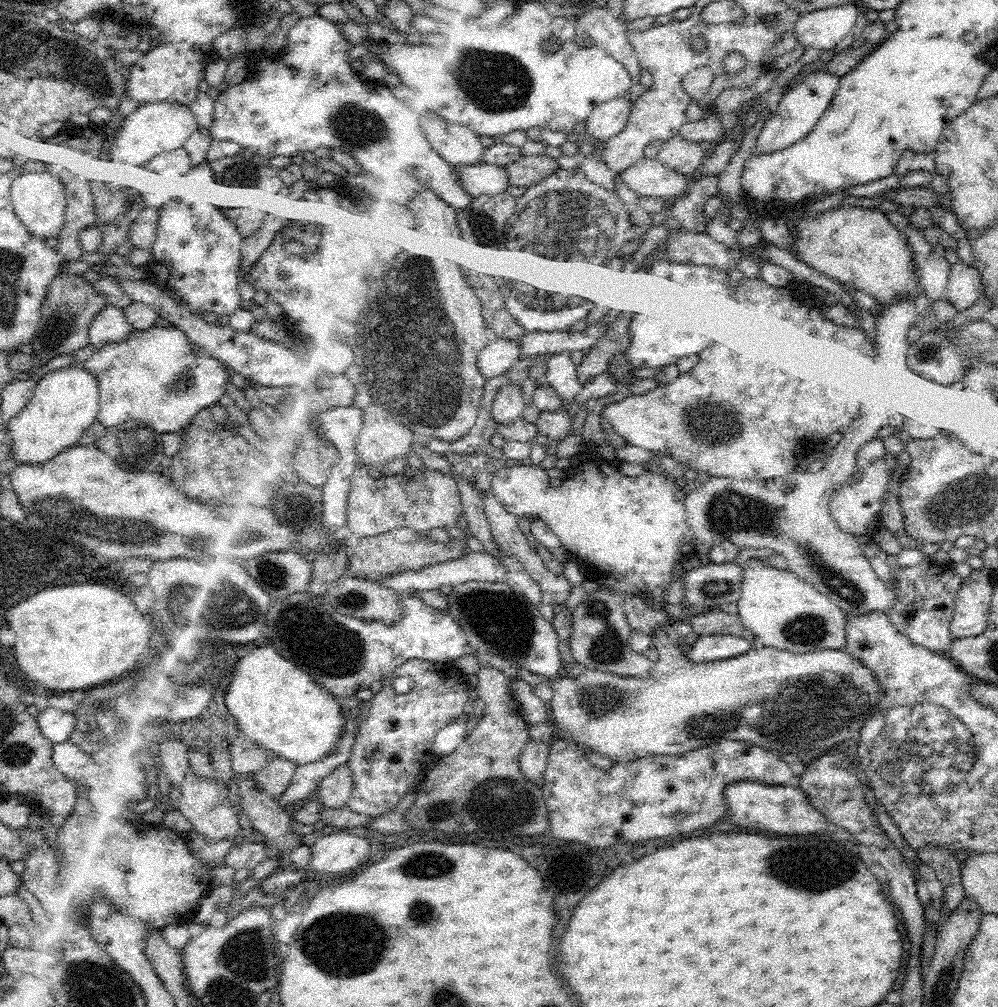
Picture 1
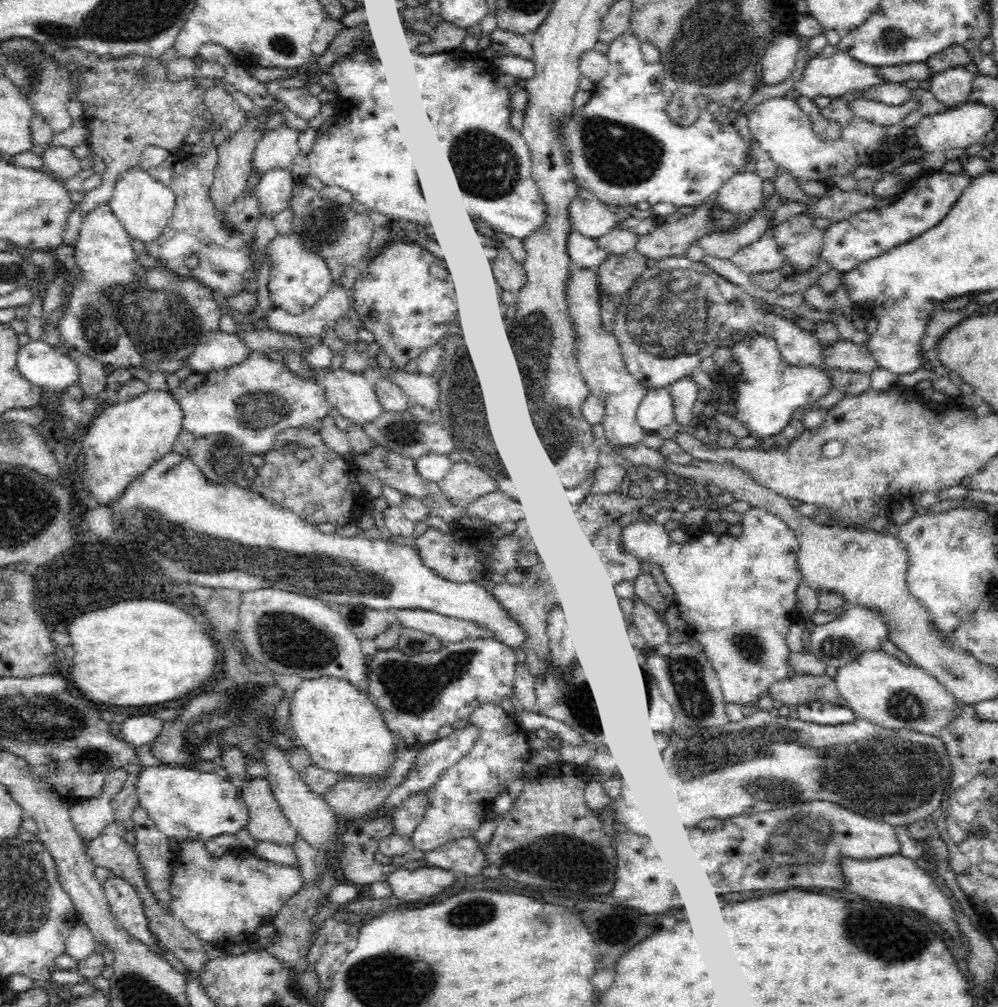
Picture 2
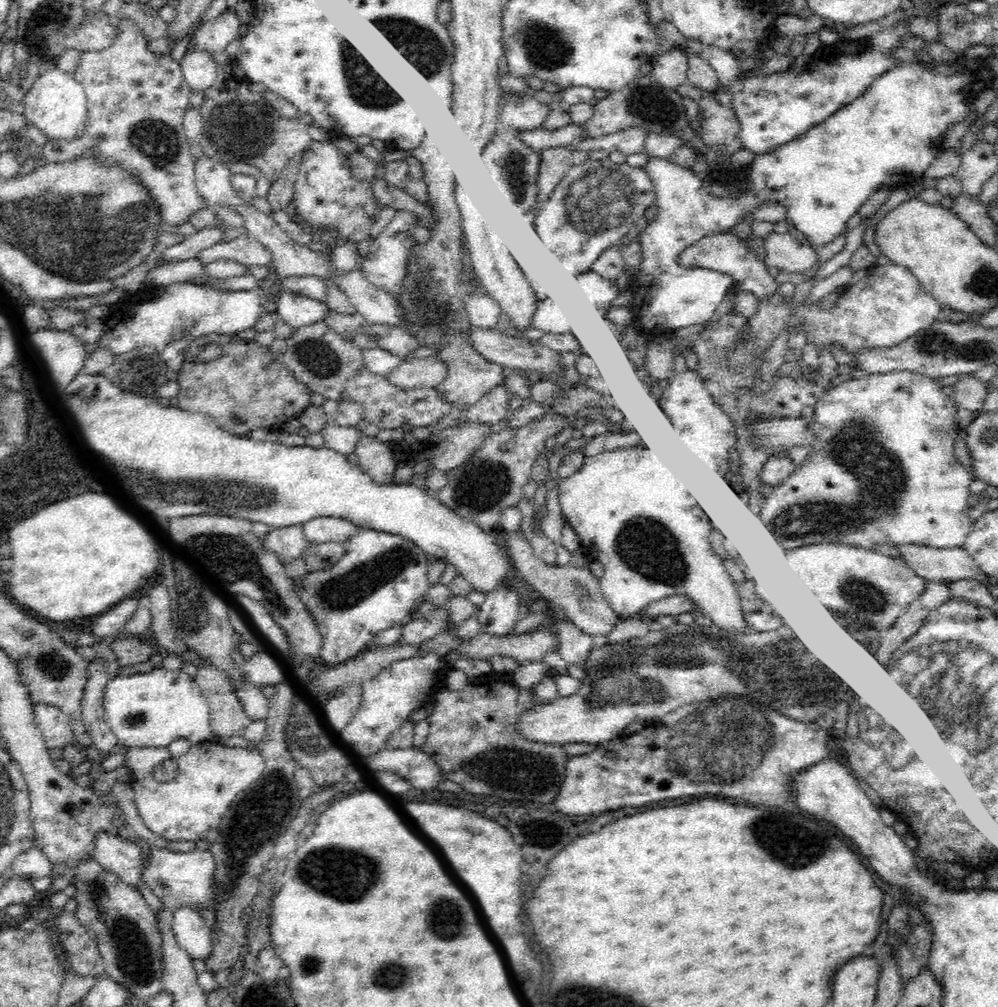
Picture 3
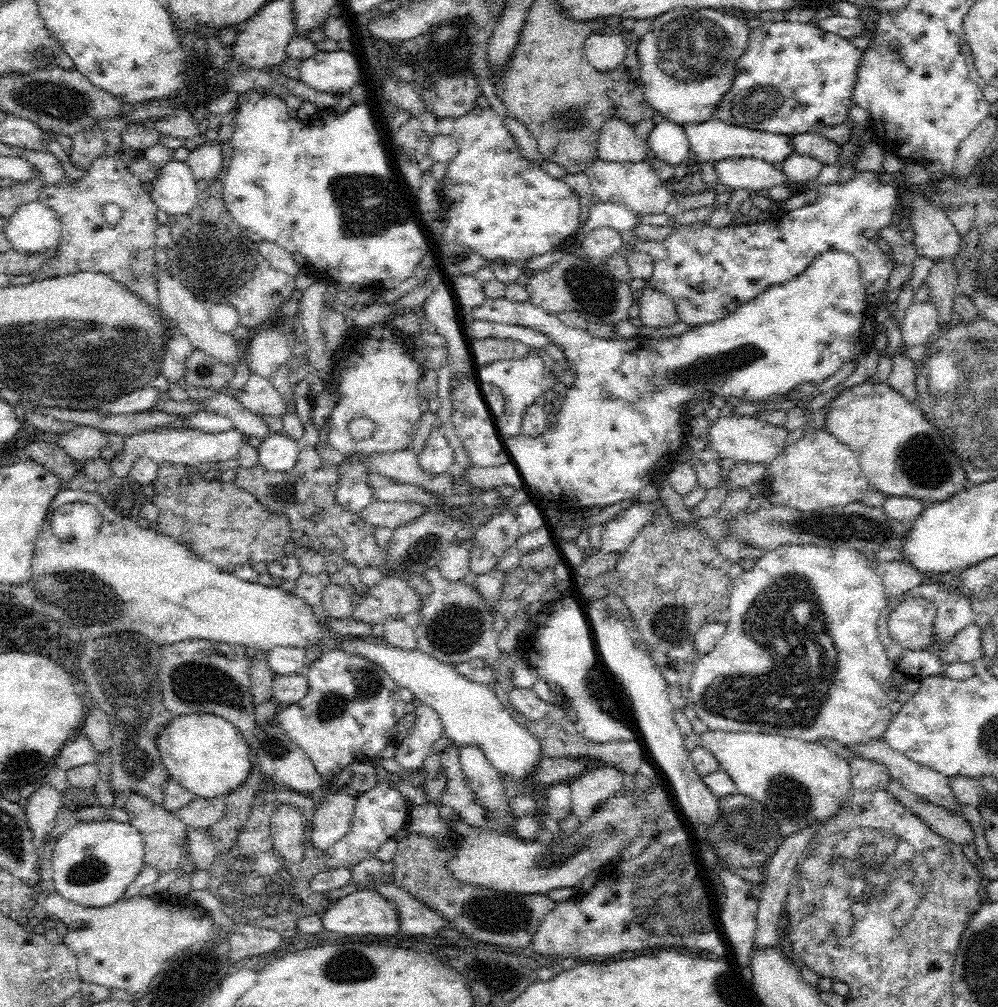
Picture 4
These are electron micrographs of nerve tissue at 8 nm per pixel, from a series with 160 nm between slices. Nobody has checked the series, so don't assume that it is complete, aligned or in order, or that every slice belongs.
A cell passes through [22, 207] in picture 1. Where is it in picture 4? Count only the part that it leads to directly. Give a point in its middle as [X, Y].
[33, 228]

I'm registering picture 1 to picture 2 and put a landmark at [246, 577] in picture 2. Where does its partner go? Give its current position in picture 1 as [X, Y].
[161, 557]

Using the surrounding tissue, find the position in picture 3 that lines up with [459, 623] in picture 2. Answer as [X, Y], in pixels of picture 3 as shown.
[390, 531]

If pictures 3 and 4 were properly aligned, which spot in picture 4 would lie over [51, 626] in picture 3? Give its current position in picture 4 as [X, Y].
[0, 775]

